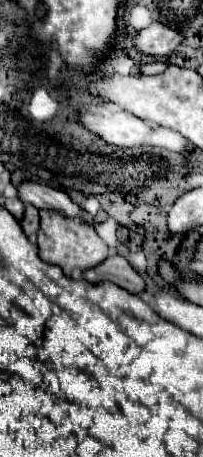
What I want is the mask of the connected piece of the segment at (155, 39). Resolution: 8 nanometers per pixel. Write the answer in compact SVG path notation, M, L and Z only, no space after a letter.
M150 24L148 28L140 30L134 40L132 40L132 48L142 54L142 56L166 56L170 54L178 44L182 42L180 32L170 30L164 24Z

